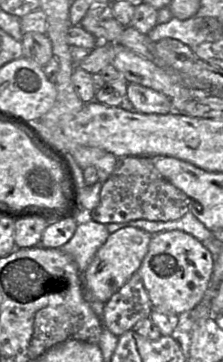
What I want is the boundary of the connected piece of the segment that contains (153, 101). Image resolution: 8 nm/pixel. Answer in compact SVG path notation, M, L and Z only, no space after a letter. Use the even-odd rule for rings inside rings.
M128 83L126 97L131 101L134 110L142 114L166 115L174 112L166 95L136 83Z

